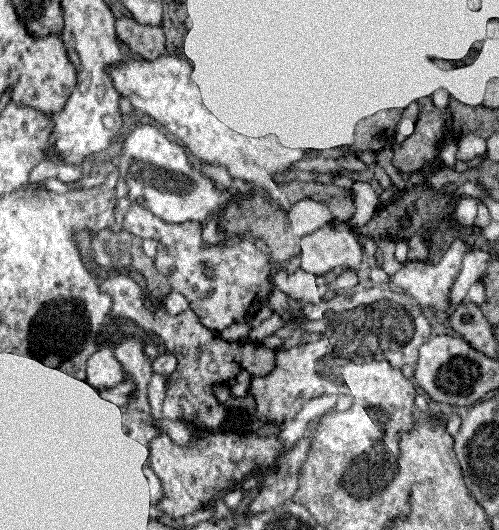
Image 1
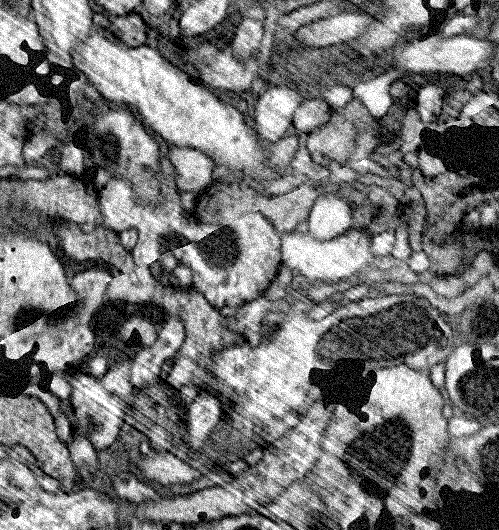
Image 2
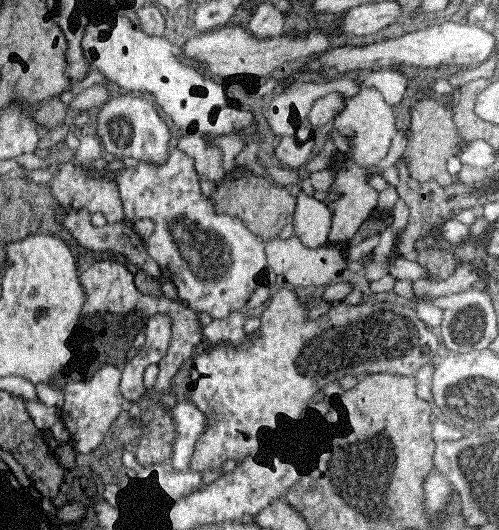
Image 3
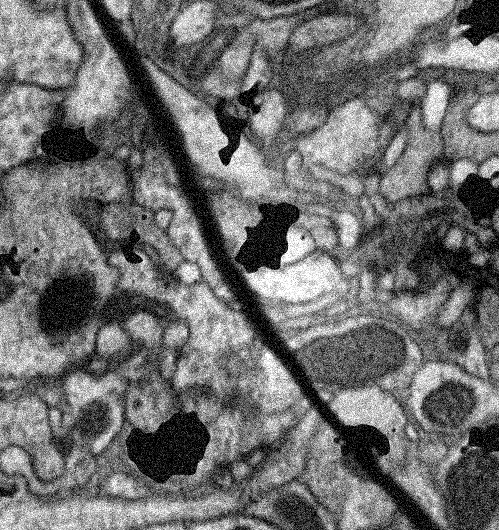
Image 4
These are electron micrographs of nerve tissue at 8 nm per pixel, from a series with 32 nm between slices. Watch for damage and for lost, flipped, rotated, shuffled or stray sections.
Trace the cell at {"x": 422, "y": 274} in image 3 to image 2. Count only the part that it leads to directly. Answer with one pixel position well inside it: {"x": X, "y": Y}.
{"x": 418, "y": 261}

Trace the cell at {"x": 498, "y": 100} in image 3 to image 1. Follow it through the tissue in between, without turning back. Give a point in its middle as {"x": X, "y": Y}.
{"x": 496, "y": 90}

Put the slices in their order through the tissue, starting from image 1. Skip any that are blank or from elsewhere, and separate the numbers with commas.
1, 4, 2, 3

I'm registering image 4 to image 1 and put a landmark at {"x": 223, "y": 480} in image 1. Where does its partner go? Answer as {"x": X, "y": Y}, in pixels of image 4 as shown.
{"x": 231, "y": 454}

